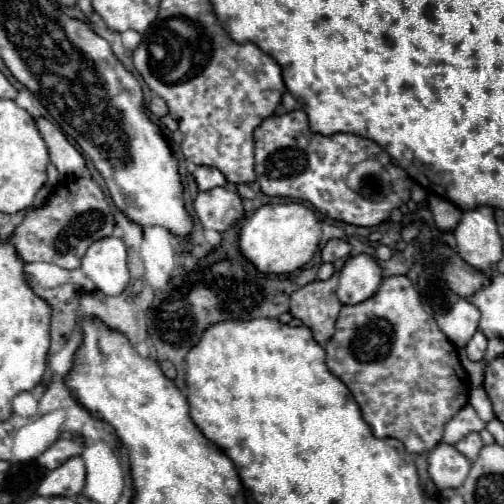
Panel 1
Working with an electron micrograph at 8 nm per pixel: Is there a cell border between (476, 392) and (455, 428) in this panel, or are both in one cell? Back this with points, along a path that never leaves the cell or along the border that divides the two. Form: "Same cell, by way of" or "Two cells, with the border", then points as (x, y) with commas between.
Two cells, with the border (467, 404), (472, 405), (472, 407), (476, 410), (476, 413), (480, 416), (480, 419), (483, 419), (487, 424)

